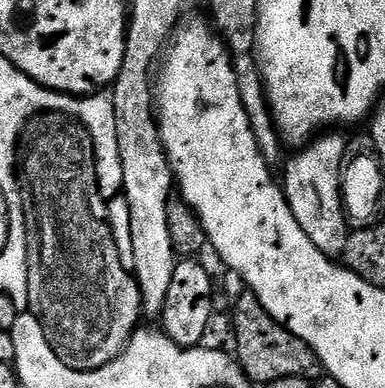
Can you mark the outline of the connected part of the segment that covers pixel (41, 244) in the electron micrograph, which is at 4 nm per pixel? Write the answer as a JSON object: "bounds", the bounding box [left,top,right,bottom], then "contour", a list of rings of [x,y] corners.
{"bounds":[18,112,142,370],"contour":[[[41,112],[29,122],[24,123],[24,132],[18,143],[18,150],[23,155],[18,162],[18,181],[24,209],[24,223],[28,229],[28,310],[42,324],[44,335],[48,337],[49,344],[62,360],[62,364],[75,370],[97,370],[110,364],[123,352],[124,345],[132,339],[132,335],[138,329],[136,321],[142,318],[142,307],[140,289],[129,267],[120,257],[115,236],[112,234],[112,226],[108,222],[106,200],[100,195],[100,187],[96,181],[96,153],[92,147],[92,138],[88,135],[88,129],[81,126],[79,122],[59,112]]]}

